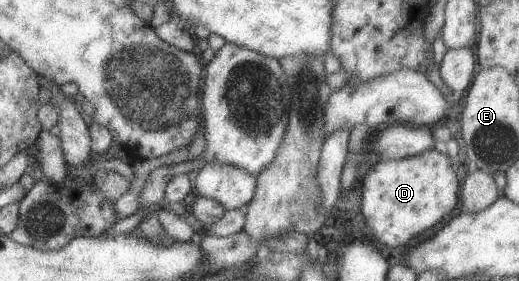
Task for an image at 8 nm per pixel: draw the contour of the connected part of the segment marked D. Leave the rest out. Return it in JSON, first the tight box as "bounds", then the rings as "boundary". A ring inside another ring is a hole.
{"bounds":[364,147,462,247],"boundary":[[[441,147],[422,155],[399,160],[380,159],[364,180],[364,213],[381,243],[390,247],[408,247],[410,239],[424,235],[442,223],[462,201],[462,181],[454,167],[454,158]]]}

